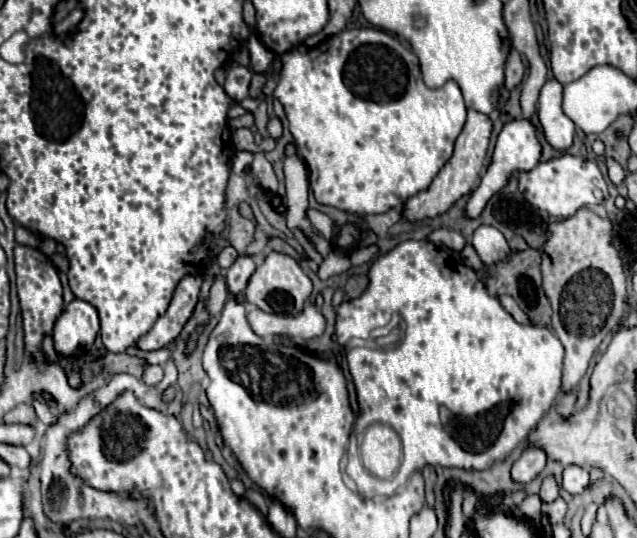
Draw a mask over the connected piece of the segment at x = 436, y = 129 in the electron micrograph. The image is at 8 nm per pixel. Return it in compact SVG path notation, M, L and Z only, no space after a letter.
M378 28L342 30L340 34L326 38L322 44L318 44L316 48L312 48L308 52L292 50L292 52L282 54L282 70L278 74L278 86L274 90L274 96L282 102L288 124L290 124L290 132L298 146L298 152L304 158L304 162L308 164L310 188L316 196L316 202L324 204L324 206L334 206L344 212L356 212L356 214L386 214L390 208L402 206L408 198L412 198L418 192L422 192L424 188L428 188L428 184L438 174L438 170L450 160L450 156L454 152L454 142L466 122L466 106L464 106L464 96L462 96L460 86L450 80L442 88L436 88L436 90L428 88L422 82L418 56L412 50L408 50L406 46L402 46L402 42L398 38L394 38L392 34L378 30Z

